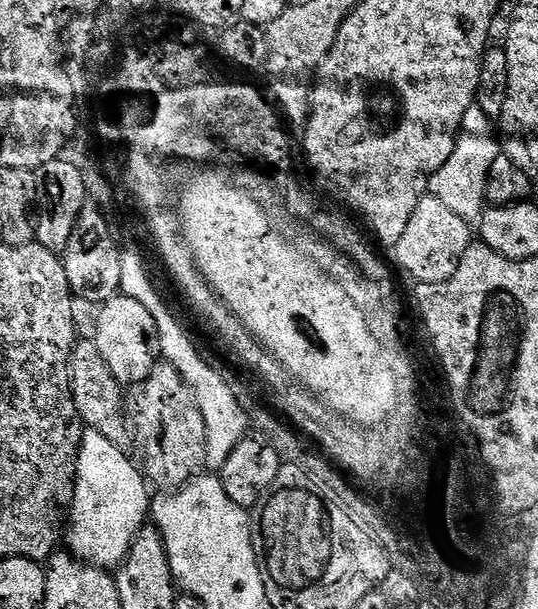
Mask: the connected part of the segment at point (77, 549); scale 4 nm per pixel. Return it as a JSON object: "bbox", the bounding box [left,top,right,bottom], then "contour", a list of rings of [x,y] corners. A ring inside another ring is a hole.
{"bbox":[65,428,147,571],"contour":[[[90,428],[84,432],[75,478],[75,500],[69,510],[69,532],[65,541],[71,544],[69,549],[75,557],[106,571],[127,561],[131,544],[136,544],[137,534],[144,528],[143,516],[147,513],[147,485],[138,467],[127,457],[128,454],[105,435]]]}

